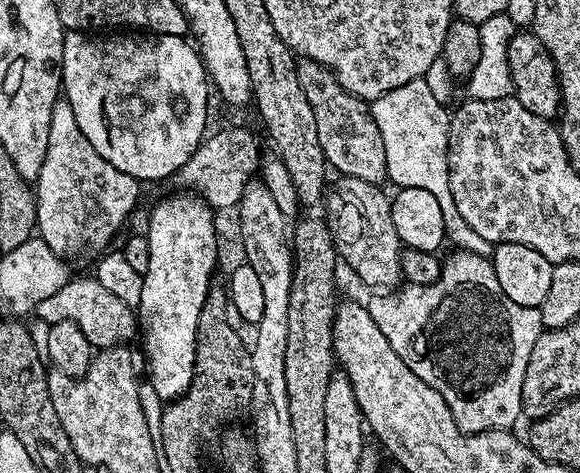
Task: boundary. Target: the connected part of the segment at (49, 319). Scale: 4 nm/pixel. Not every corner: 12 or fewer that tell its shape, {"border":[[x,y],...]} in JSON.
{"border":[[92,275],[68,280],[34,313],[78,323],[96,351],[138,333],[133,306]]}

